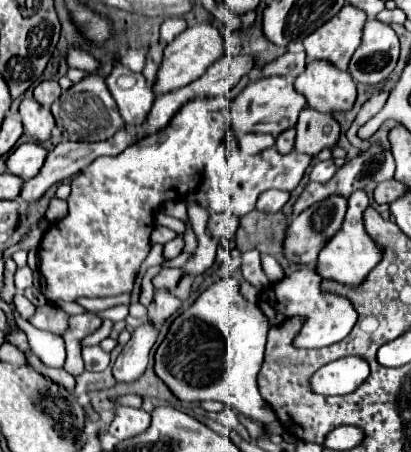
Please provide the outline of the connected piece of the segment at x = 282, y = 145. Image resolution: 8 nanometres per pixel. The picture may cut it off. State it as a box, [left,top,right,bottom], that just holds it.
[276,129,296,153]

